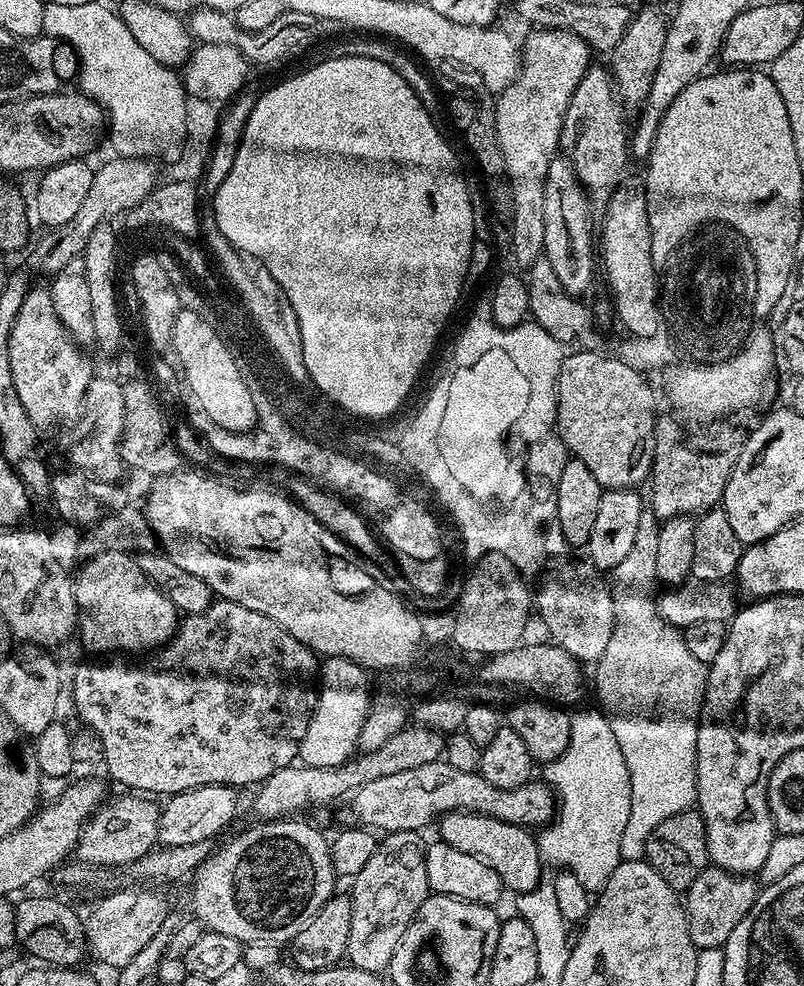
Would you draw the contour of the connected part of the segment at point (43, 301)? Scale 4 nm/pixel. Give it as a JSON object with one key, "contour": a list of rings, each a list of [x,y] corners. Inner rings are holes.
{"contour":[[[29,287],[22,310],[18,310],[18,322],[14,322],[14,330],[10,330],[10,374],[14,374],[14,390],[18,390],[18,398],[22,398],[22,406],[26,406],[26,414],[30,414],[37,429],[45,430],[55,424],[64,424],[67,420],[75,421],[83,413],[94,373],[91,362],[79,351],[83,352],[62,322],[58,322],[58,314],[54,314],[48,288]]]}

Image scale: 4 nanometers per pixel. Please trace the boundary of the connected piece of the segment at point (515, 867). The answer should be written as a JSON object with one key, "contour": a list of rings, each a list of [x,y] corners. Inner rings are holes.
{"contour":[[[449,812],[438,821],[439,839],[445,840],[454,850],[486,862],[498,874],[509,893],[532,892],[541,887],[540,868],[542,861],[538,851],[538,840],[529,829],[517,824],[507,824],[498,818],[479,816],[476,812]]]}

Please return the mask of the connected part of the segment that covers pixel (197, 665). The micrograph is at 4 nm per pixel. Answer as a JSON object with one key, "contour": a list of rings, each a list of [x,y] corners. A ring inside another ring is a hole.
{"contour":[[[213,599],[210,607],[202,610],[202,614],[184,616],[179,621],[175,636],[145,660],[148,661],[145,662],[144,668],[140,664],[132,664],[129,668],[124,664],[84,664],[72,680],[72,704],[77,712],[75,715],[92,728],[98,734],[98,738],[102,738],[103,767],[108,767],[109,774],[118,783],[128,787],[125,789],[135,790],[140,794],[157,792],[160,798],[177,796],[179,792],[211,784],[227,784],[237,790],[243,790],[247,784],[263,784],[270,778],[270,774],[289,767],[299,757],[300,741],[304,739],[312,710],[316,706],[318,656],[305,644],[298,642],[298,638],[282,630],[278,622],[266,618],[266,614],[258,614],[258,610],[246,610],[246,606],[238,606],[238,602]]]}

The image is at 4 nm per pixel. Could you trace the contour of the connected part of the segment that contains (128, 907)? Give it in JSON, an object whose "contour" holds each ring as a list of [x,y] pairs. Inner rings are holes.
{"contour":[[[112,890],[103,897],[104,900],[89,916],[84,925],[84,939],[87,951],[96,960],[109,964],[113,970],[119,970],[142,950],[158,934],[165,920],[169,919],[168,904],[156,892],[144,890]],[[128,891],[128,892],[120,892]]]}

